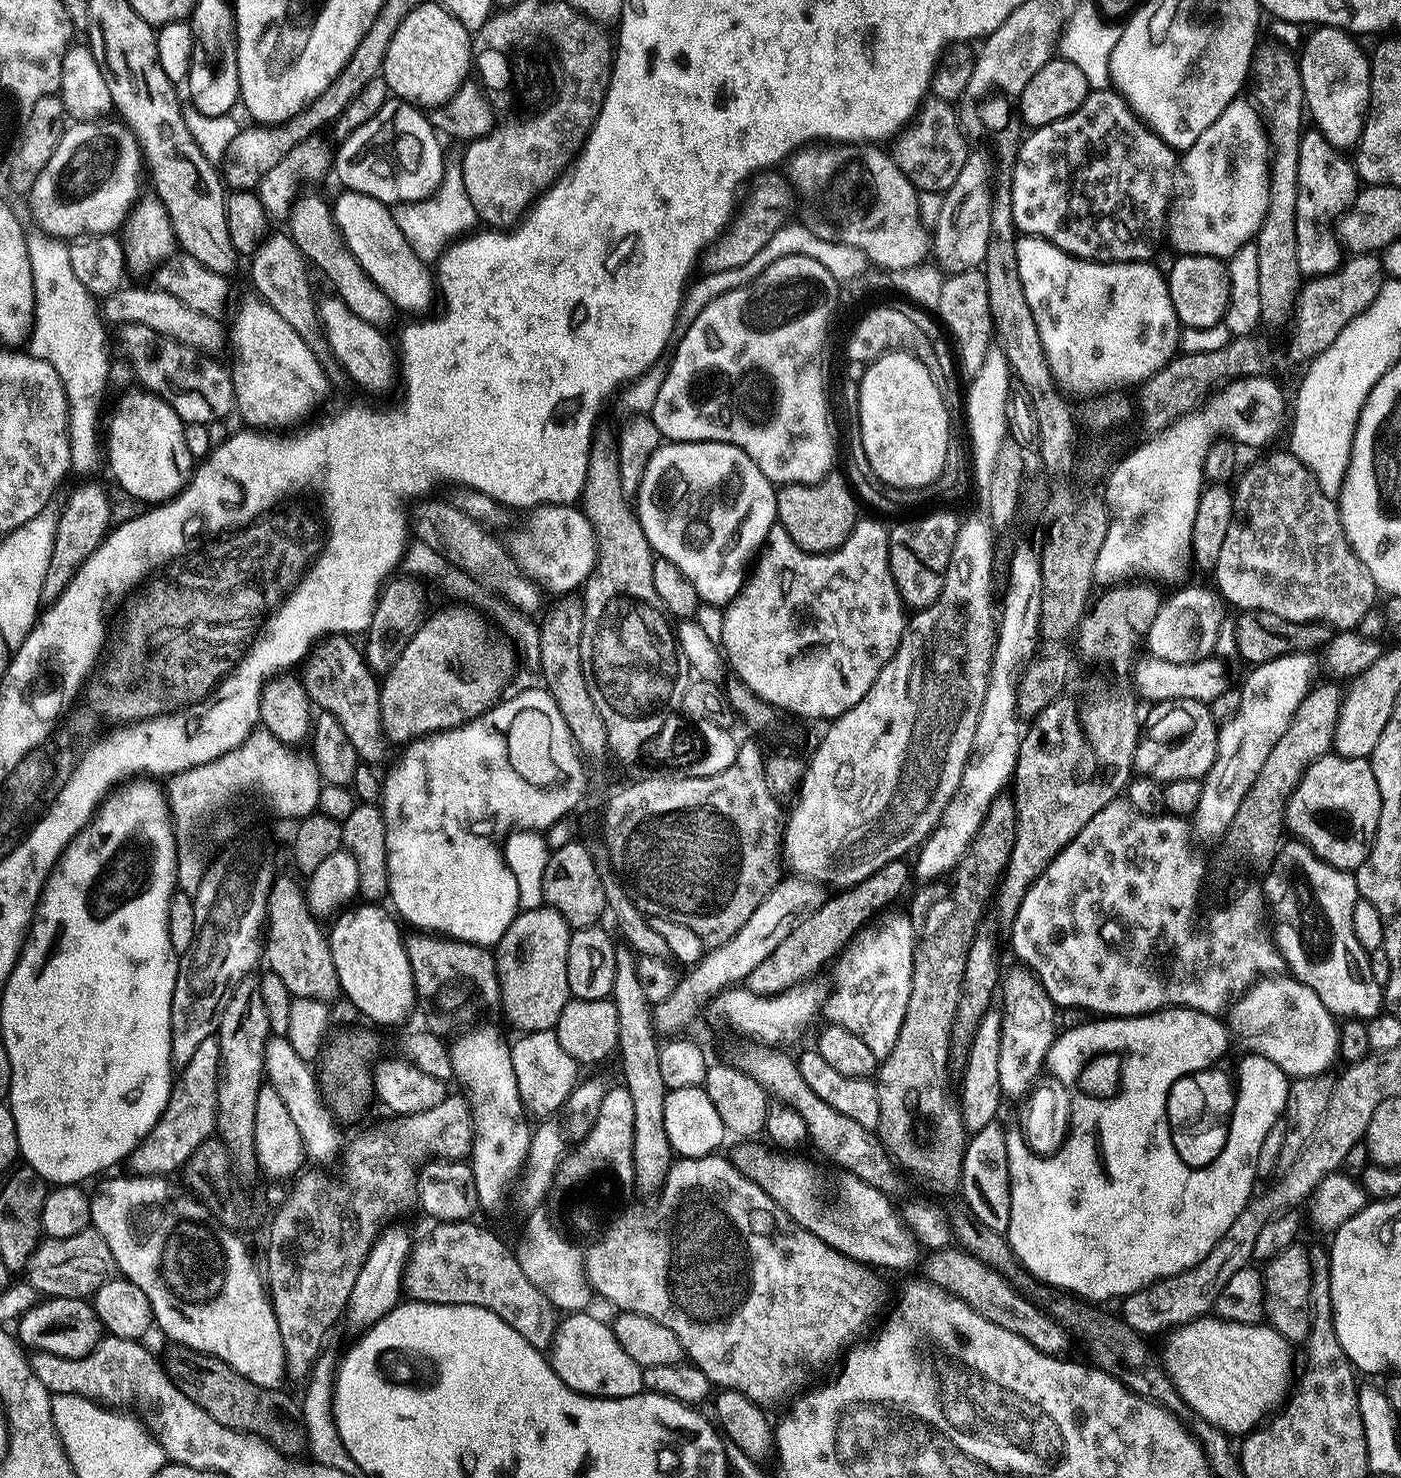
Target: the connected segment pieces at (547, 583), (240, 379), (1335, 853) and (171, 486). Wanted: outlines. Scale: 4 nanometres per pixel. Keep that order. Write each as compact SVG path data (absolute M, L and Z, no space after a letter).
M542 504L529 507L523 514L525 516L514 521L502 535L511 563L529 580L538 582L541 589L560 592L556 594L575 593L592 575L592 569L596 566L596 535L583 511L567 504Z
M255 301L244 305L232 324L232 344L236 347L236 365L230 368L234 408L249 429L292 430L327 398L330 383L297 331L269 304Z
M1329 754L1319 756L1304 772L1304 777L1298 782L1291 799L1288 800L1286 813L1286 828L1293 832L1295 839L1305 842L1316 856L1335 868L1347 868L1355 870L1366 862L1366 858L1372 849L1372 843L1376 841L1378 830L1378 818L1380 817L1380 791L1378 782L1374 778L1371 759L1359 756L1337 756Z
M147 390L139 391L126 393L112 416L112 425L108 428L108 444L106 440L106 464L112 467L117 482L134 499L149 500L149 505L156 506L179 496L188 487L188 481L192 479L194 471L194 457L190 454L190 446L186 442L185 423L168 405L168 401Z

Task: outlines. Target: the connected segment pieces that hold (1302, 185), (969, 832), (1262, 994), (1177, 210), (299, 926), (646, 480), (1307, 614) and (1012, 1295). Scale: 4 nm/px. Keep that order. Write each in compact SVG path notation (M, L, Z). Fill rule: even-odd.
M1315 130L1305 131L1298 145L1300 160L1296 164L1298 202L1296 203L1296 233L1298 234L1298 266L1304 278L1315 278L1335 272L1341 267L1346 252L1342 247L1334 222L1339 221L1356 201L1358 177L1355 163L1346 160L1326 138Z
M992 666L992 669L996 671L996 676L989 674L984 695L988 708L980 708L984 713L984 720L978 718L976 723L975 756L969 759L968 765L965 766L958 790L952 795L952 801L944 807L939 824L918 849L920 857L916 860L916 868L914 864L914 872L915 875L917 872L921 876L920 880L924 882L940 878L943 872L952 872L966 854L992 800L1001 795L1005 789L1004 783L1007 780L1009 783L1016 771L1019 748L1016 747L1016 740L1012 740L1012 728L1016 728L1016 719L1012 720L1012 702L1000 702L1000 688L994 688L1000 684L1000 666Z
M1276 974L1276 984L1264 984L1257 979L1255 982L1260 988L1252 984L1256 992L1249 987L1243 993L1248 1000L1240 996L1244 1004L1237 999L1240 1008L1231 1005L1227 1023L1231 1035L1235 1039L1237 1036L1249 1048L1249 1053L1270 1058L1270 1062L1281 1068L1285 1076L1321 1076L1329 1071L1328 1066L1338 1058L1338 1024L1326 1006L1322 1006L1322 998L1318 998L1318 994L1314 994L1314 990L1300 980L1288 984L1291 977Z
M1237 98L1232 100L1230 106L1226 106L1226 110L1222 110L1219 118L1210 126L1206 126L1206 130L1202 130L1202 138L1198 138L1198 142L1194 142L1194 146L1187 148L1179 161L1178 168L1182 173L1182 180L1184 176L1184 189L1181 190L1180 197L1178 197L1178 192L1178 195L1171 201L1170 207L1166 212L1166 240L1172 243L1173 253L1181 256L1219 256L1221 258L1231 258L1242 246L1253 243L1256 235L1260 232L1260 227L1266 218L1272 186L1270 179L1270 136L1266 131L1266 124L1262 119L1261 109L1251 99L1248 99L1249 101L1244 99Z
M277 879L268 898L266 920L268 968L284 984L287 994L292 998L314 998L325 1002L333 1002L339 996L341 999L341 980L332 956L332 945L325 930L320 929L323 927L308 909L301 885L299 888L292 880Z
M713 440L664 442L660 444L648 463L646 463L640 487L634 493L634 507L636 509L636 517L640 519L640 525L650 542L653 553L659 559L674 562L674 566L678 566L678 570L682 570L682 574L694 586L694 590L704 604L726 606L739 594L741 586L744 585L746 569L749 567L750 561L753 559L754 554L759 553L764 539L770 534L773 524L777 523L776 493L777 489L772 481L766 478L766 474L762 474L762 470L758 470L758 466L738 446L714 442Z
M1288 450L1276 452L1269 460L1261 459L1249 467L1239 480L1240 485L1234 488L1232 521L1214 569L1215 587L1221 597L1234 595L1240 579L1248 576L1248 592L1252 597L1246 602L1247 607L1278 614L1278 618L1291 620L1294 614L1299 614L1303 624L1323 622L1344 630L1349 627L1348 620L1359 622L1365 612L1373 611L1378 589L1370 570L1366 570L1348 544L1337 501L1322 494L1318 482L1297 456Z
M949 1246L927 1253L928 1261L924 1264L927 1283L943 1288L949 1296L966 1302L978 1314L982 1314L990 1322L1002 1326L1002 1330L1010 1330L1010 1334L1018 1334L1030 1346L1034 1346L1047 1356L1060 1356L1060 1344L1069 1343L1070 1337L1063 1326L1052 1319L1043 1308L1027 1300L1021 1292L1017 1292L1008 1279L998 1274L990 1266L986 1266L978 1258L956 1246Z

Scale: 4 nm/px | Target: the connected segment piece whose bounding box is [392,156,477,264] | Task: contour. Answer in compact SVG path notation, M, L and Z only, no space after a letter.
M458 156L447 157L441 179L448 180L448 186L443 186L444 190L440 190L442 194L438 198L438 204L430 204L430 196L428 196L428 204L424 203L424 206L419 206L416 200L401 201L393 207L392 211L392 217L398 223L398 228L403 231L404 237L410 242L411 248L428 264L437 261L454 239L471 231L477 225L472 219L472 214L475 212L473 203L470 202L470 198L464 198L460 194L460 188L465 188L465 184L460 184L464 179L463 159Z

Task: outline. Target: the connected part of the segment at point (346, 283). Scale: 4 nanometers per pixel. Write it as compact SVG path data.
M303 195L291 205L291 220L290 235L292 240L312 264L313 262L316 263L332 279L338 290L336 291L338 298L343 301L345 306L358 318L362 318L364 322L368 322L381 330L388 330L392 324L392 319L398 315L398 309L391 298L364 273L362 266L349 252L341 233L339 231L331 232L333 229L335 230L336 224L329 201L327 204L320 196Z

